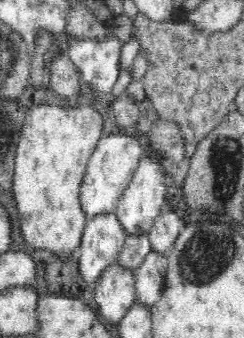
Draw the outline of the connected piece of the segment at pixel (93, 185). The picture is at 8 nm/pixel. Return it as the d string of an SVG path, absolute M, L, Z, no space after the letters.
M116 131L104 135L97 143L96 149L90 156L87 170L79 193L80 210L87 220L100 217L104 214L114 214L116 205L120 201L123 191L128 187L139 161L143 157L143 140L134 138L134 132L124 133Z

